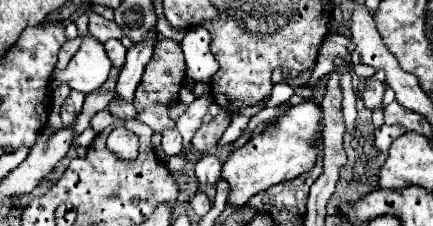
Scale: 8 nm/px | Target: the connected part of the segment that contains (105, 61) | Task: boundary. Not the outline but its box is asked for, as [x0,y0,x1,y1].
[52,36,111,94]

